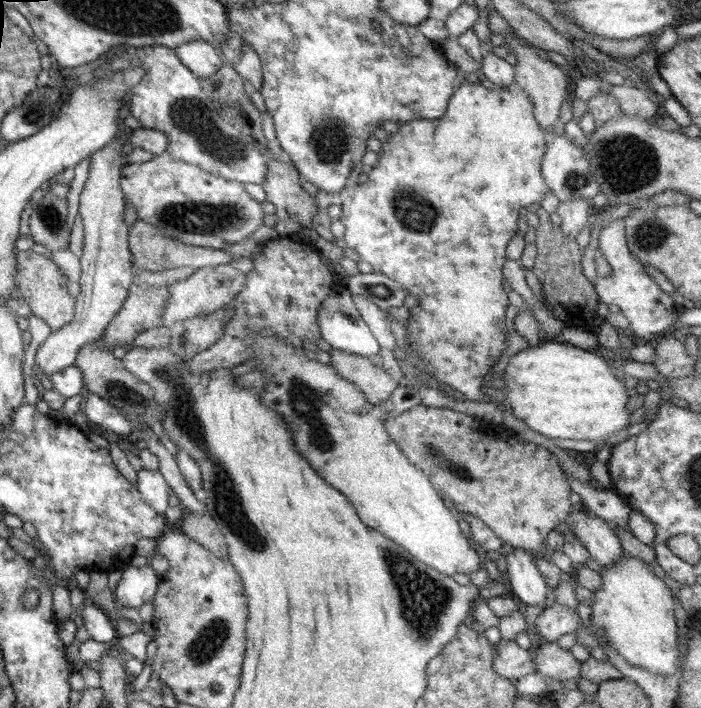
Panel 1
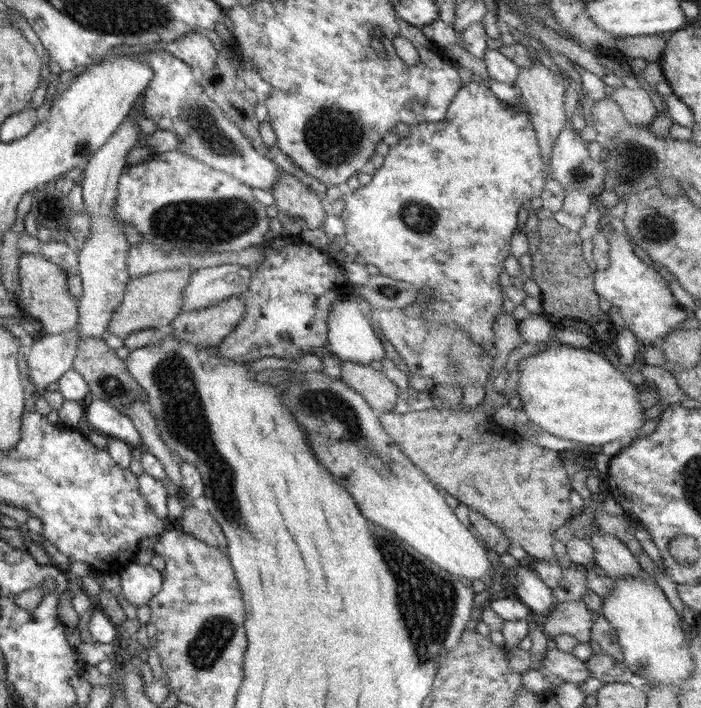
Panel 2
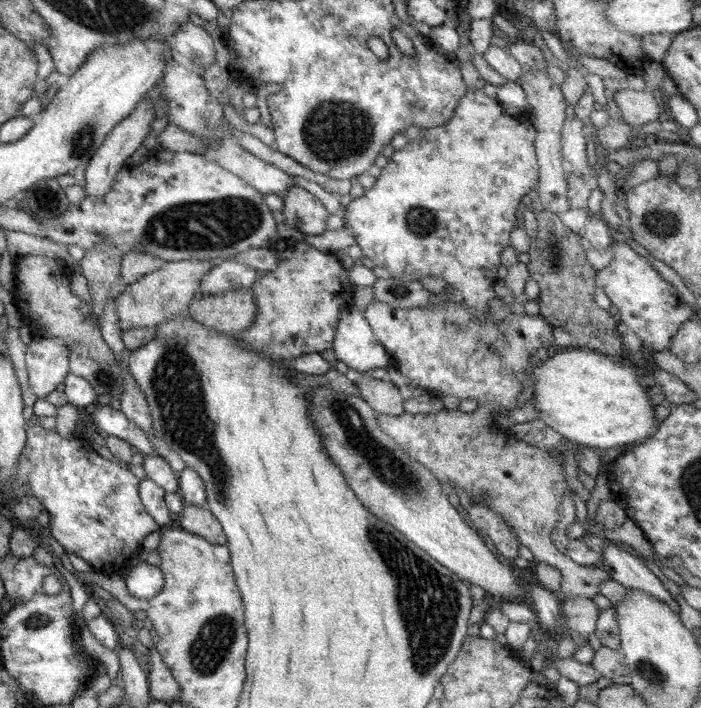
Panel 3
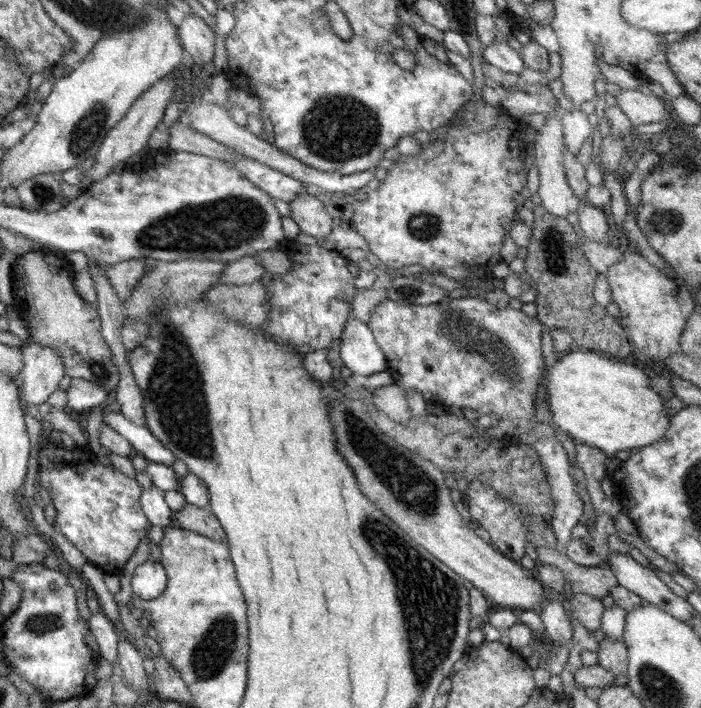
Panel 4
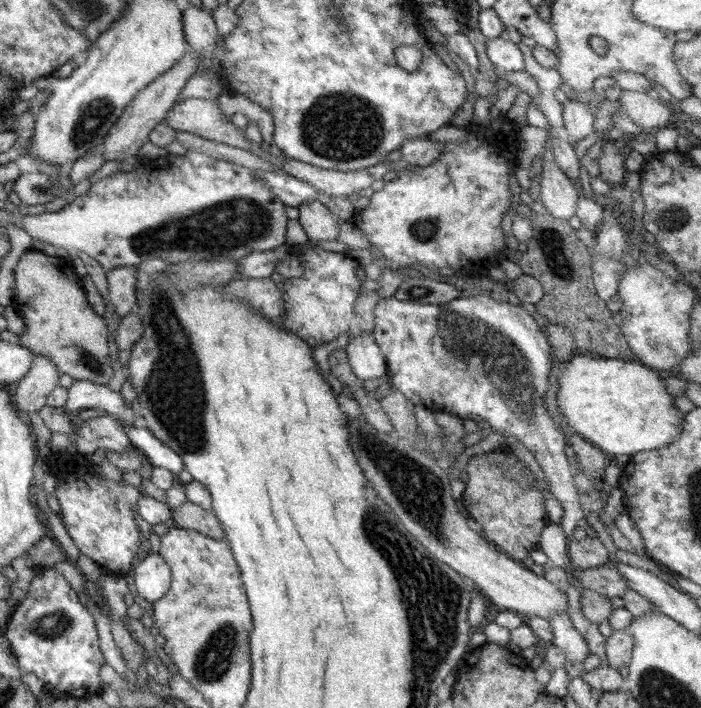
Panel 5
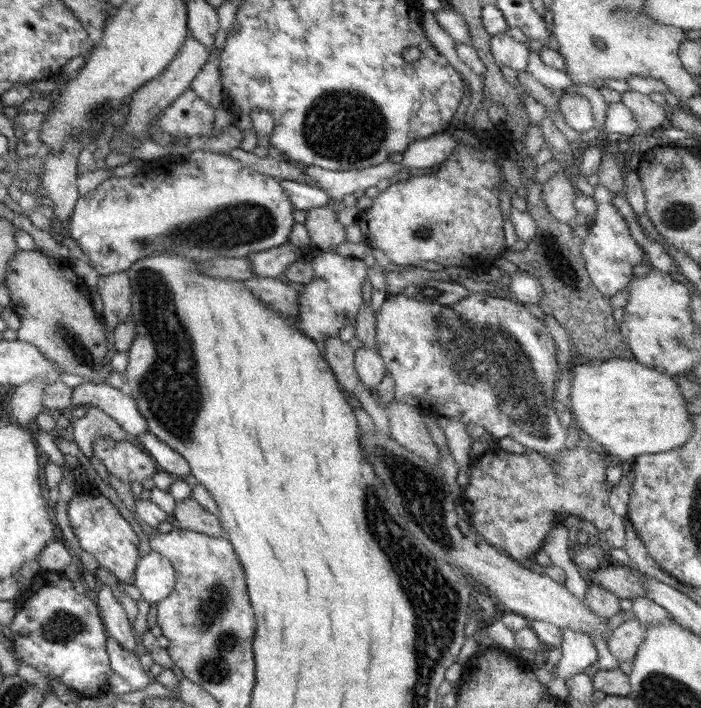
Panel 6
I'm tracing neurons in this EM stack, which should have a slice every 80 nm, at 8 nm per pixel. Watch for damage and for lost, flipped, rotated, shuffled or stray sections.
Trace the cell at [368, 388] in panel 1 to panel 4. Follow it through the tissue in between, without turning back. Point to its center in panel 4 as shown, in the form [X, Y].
[391, 400]

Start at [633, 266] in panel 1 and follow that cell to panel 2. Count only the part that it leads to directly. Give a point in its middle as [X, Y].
[651, 312]

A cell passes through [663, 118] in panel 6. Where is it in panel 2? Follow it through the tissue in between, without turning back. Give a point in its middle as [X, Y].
[636, 104]

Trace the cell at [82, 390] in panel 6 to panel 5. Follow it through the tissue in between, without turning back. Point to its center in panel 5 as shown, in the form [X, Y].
[83, 395]

